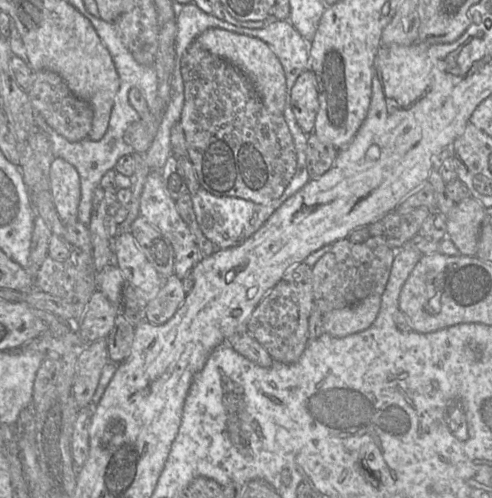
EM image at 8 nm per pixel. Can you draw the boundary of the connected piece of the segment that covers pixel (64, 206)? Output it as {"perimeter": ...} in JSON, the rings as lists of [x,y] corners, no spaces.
{"perimeter":[[[54,158],[49,170],[50,188],[60,218],[78,221],[81,197],[80,176],[76,168],[62,158]]]}

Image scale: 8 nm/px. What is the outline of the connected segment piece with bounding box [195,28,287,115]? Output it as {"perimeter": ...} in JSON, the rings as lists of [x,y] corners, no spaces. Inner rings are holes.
{"perimeter":[[[220,28],[207,29],[195,40],[207,51],[227,60],[243,72],[269,112],[283,114],[287,94],[284,69],[276,54],[264,41]]]}

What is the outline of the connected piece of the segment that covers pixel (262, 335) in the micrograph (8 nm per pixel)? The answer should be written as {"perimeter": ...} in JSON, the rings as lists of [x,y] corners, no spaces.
{"perimeter":[[[299,263],[263,297],[251,314],[247,331],[266,349],[275,362],[293,364],[310,342],[309,318],[314,307],[312,268]]]}

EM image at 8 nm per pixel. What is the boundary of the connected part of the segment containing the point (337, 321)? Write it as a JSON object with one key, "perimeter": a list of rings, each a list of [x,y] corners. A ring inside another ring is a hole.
{"perimeter":[[[372,295],[362,301],[322,316],[325,333],[334,338],[345,338],[370,328],[379,314],[381,296]]]}

